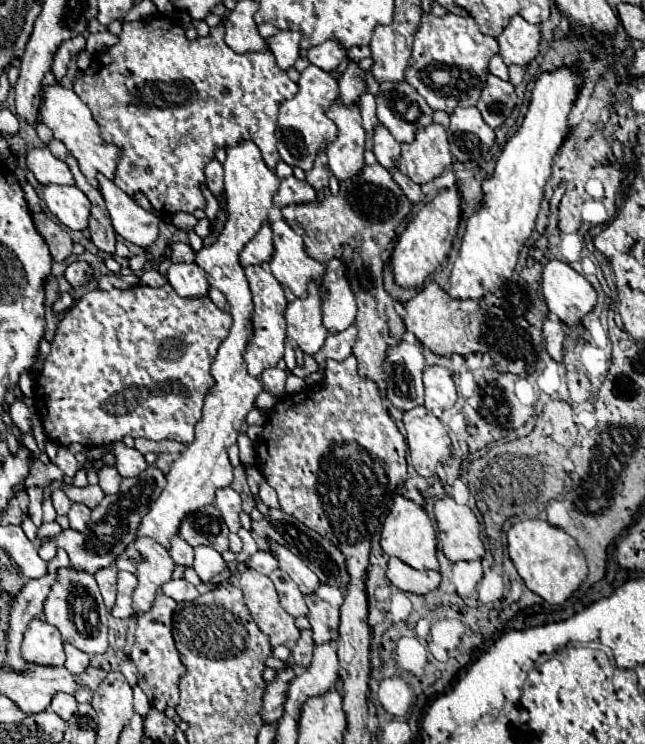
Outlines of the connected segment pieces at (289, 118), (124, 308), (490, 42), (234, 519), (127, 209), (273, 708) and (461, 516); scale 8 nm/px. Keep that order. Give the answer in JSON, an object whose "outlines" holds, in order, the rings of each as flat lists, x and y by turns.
{"outlines":[[[309,65,301,73,297,85,299,85,297,95,293,95,291,99,281,103,279,125,277,125,275,137,277,137,277,149,279,149,281,159,291,167,301,167,303,171,309,171,309,167,313,167,313,159,315,159,317,151,327,141,333,141,337,135,337,127,325,115,325,109,329,107,329,103,333,99,339,97,339,85,329,73,325,73,313,65]],[[169,283,157,289,137,285,125,291,85,293,57,323,51,353,35,379,35,389,39,389,37,413,41,415,47,439,57,445,81,443,83,447,113,443,125,435,193,443,205,397,215,385,211,363,219,345,229,335,231,323,231,315,221,311,209,297,179,297]],[[423,13,421,25,415,33,413,55,411,55,409,67,405,71,405,81,427,101,427,105,433,111,439,109,439,111,451,113,455,107,471,107,477,103,477,99,481,95,481,89,489,75,487,65,495,53,497,53,497,41,489,35,483,35,471,17,461,17,461,15,453,15,453,13,447,13,445,17,435,17,431,13]],[[223,487,217,489,217,497,215,497,215,505,221,511,225,525,229,527,231,533,237,533,241,529,239,523,239,511,241,511,241,497,237,491,233,491,231,487]],[[97,175,99,181,99,191,105,199,105,207,109,211,113,229,127,241,139,245,139,247,149,247,157,235,159,235,159,217,153,215,151,211,141,209,127,193,123,193,111,179,105,175]],[[285,661,285,669,277,671,275,681,267,683,265,695,263,695,263,707,261,707,261,719,263,723,279,723,279,719,285,713,285,701,291,681,295,679,295,669,291,663]],[[441,497,435,501,435,521,441,549,449,561,471,561,485,555,477,517,467,505,455,503,451,497]]]}

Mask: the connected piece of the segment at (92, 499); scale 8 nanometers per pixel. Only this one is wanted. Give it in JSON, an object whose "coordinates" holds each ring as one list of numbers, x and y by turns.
{"coordinates":[[63,483,61,489,67,493,67,497,69,497,71,501,75,501,75,503,85,503,89,509,97,507,97,505,101,503,101,499,105,497,105,493,101,491,99,485,87,485,87,487,79,489,79,487,73,487,73,485,69,485,69,483]]}

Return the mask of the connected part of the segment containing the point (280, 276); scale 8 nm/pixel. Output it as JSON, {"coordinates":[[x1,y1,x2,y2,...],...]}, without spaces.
{"coordinates":[[283,219,269,225,273,229,273,255,269,261,271,273,281,285,301,297,307,291,307,283,325,273,325,265,309,259,303,239]]}

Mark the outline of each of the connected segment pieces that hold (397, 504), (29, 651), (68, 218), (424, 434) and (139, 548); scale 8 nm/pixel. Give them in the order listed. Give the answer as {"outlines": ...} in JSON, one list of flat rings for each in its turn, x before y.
{"outlines":[[[395,495,395,499,393,499,393,509,389,511,389,515,383,523,381,547,387,555,399,557,405,565,409,565,413,569,419,569,419,571,439,569,439,563,437,563,437,537,435,537,433,523,427,517,427,513,423,511,423,507,419,507,411,499,405,499,403,495]],[[37,617,31,619,25,631,21,653,27,661,37,665,63,665,65,661,63,641,57,627]],[[43,185,43,201,47,209,69,229,83,231,87,227,91,203,83,191,73,185]],[[425,407,405,411,403,423,415,471,423,477,433,475,435,467,451,455,451,441,443,423]],[[139,537,133,543,133,549,141,555,135,561,137,567,137,587,133,591,133,607,137,613,147,611,155,599,159,587,171,579,175,563,169,559,165,547,161,547,151,537]]]}

